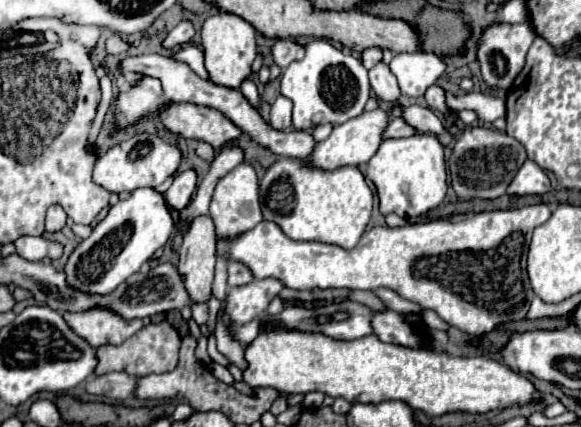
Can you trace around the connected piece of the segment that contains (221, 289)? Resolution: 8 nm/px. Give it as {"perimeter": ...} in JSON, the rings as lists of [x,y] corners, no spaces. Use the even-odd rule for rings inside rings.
{"perimeter":[[[219,256],[217,258],[217,268],[215,268],[215,282],[213,282],[213,296],[217,300],[223,300],[227,294],[227,264]]]}

